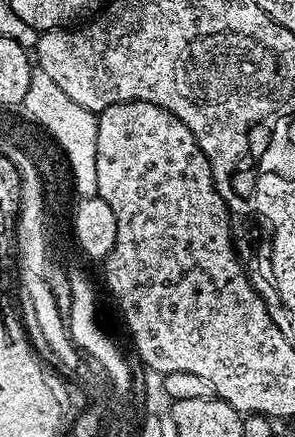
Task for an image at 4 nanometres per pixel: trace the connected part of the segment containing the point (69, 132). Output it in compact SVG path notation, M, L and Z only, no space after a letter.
M35 68L30 74L28 95L26 101L42 101L42 125L48 129L53 127L52 133L60 148L66 152L66 161L70 164L70 173L74 176L74 185L79 189L82 197L92 197L97 194L96 183L96 131L98 119L95 113L80 107L68 94L62 90L44 71Z

